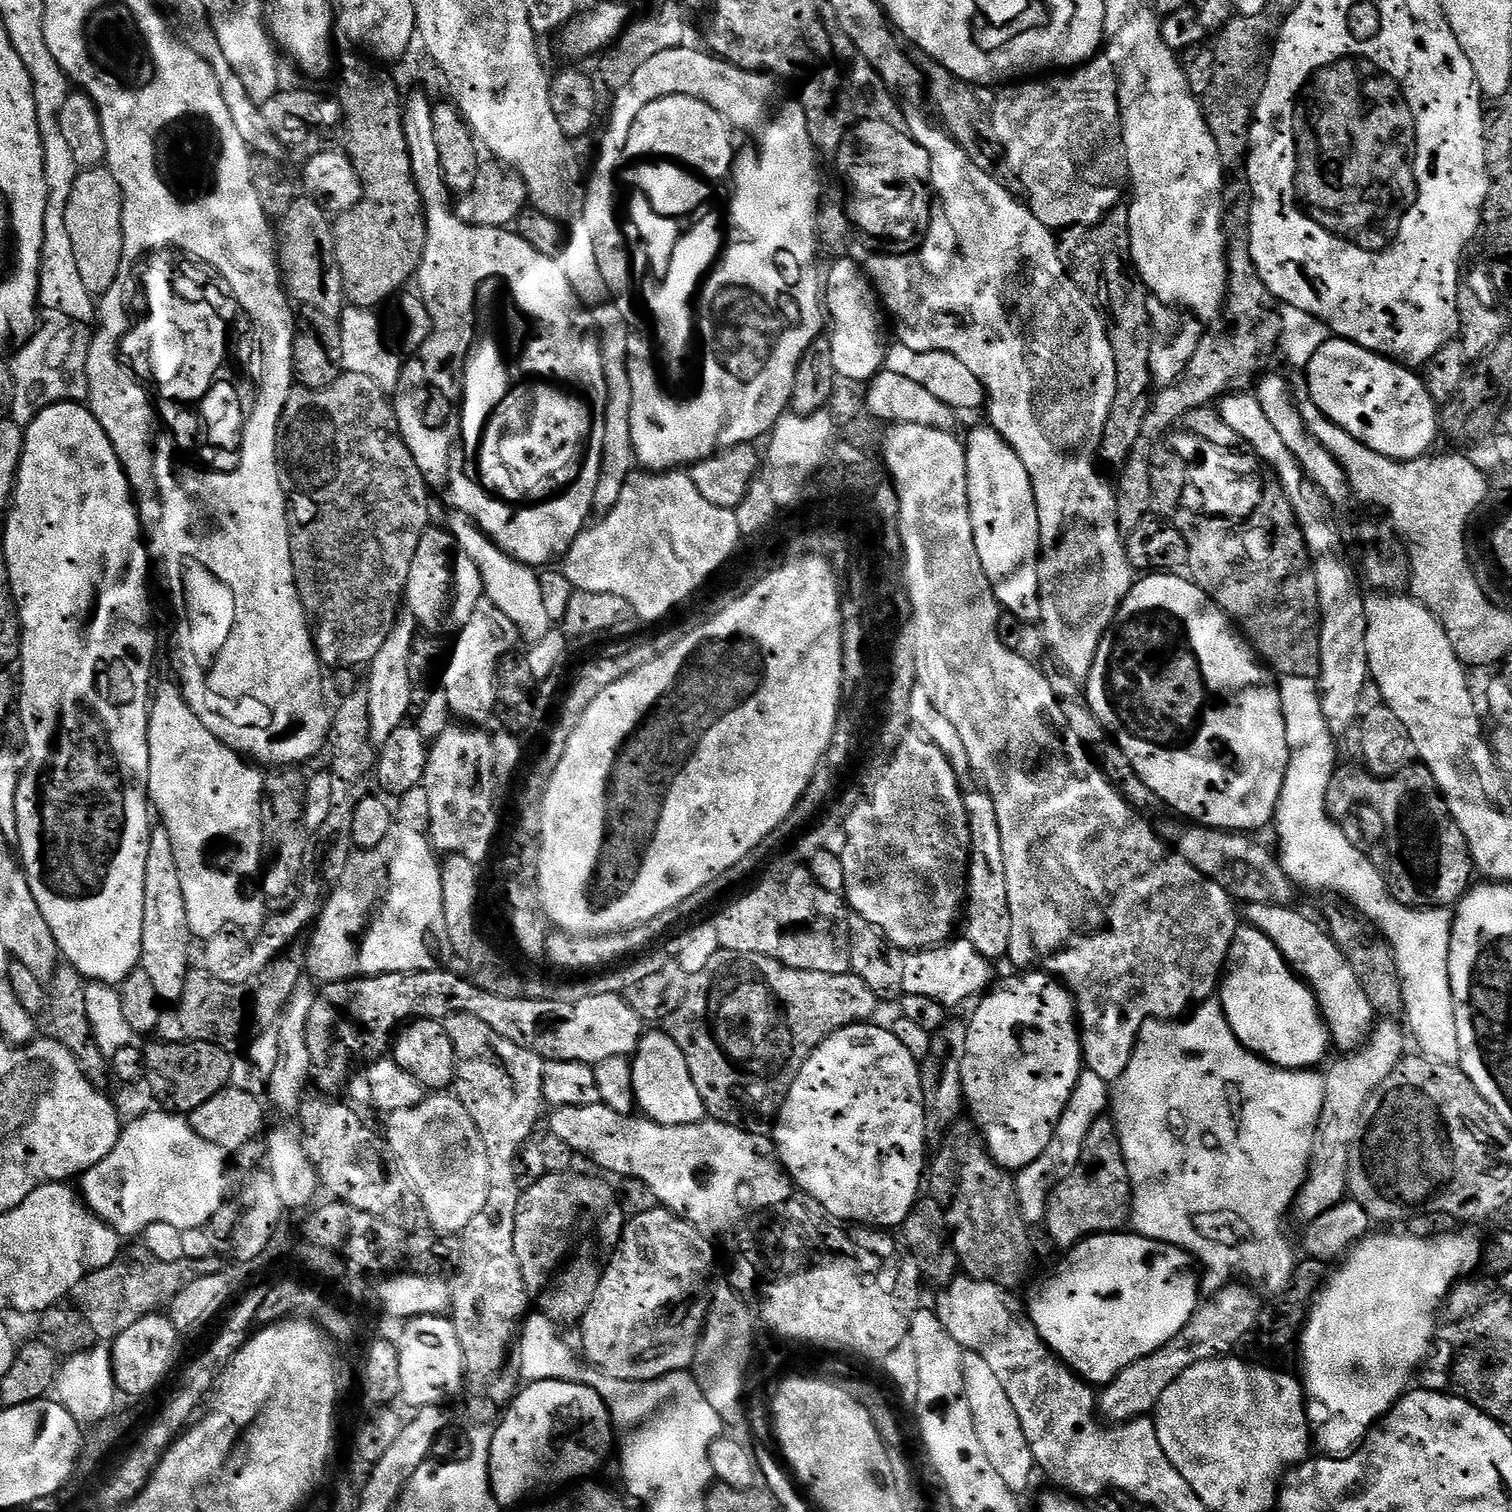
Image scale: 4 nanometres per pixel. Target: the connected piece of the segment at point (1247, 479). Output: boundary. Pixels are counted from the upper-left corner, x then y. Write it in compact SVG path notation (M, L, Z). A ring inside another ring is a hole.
M1176 430L1174 446L1188 462L1187 483L1202 493L1204 512L1221 519L1240 521L1252 516L1263 500L1264 485L1258 474L1259 463L1251 456L1234 452L1218 444L1210 444L1209 437L1187 430Z

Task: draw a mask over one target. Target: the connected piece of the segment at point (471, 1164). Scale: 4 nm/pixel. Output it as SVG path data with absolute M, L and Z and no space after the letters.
M428 1094L428 1095L425 1095L423 1102L421 1102L421 1104L419 1104L418 1106L410 1106L406 1110L398 1110L397 1112L393 1112L391 1113L391 1115L387 1117L387 1120L388 1120L388 1132L386 1131L386 1139L388 1142L388 1147L392 1149L393 1156L395 1156L396 1159L400 1161L400 1167L404 1175L407 1176L408 1183L411 1184L412 1189L416 1191L416 1199L418 1201L419 1207L422 1209L422 1212L424 1207L424 1212L426 1215L428 1215L429 1222L433 1224L433 1225L432 1224L429 1224L429 1225L431 1225L431 1227L435 1229L437 1233L440 1233L440 1234L463 1233L464 1228L466 1226L470 1226L470 1221L472 1221L478 1215L478 1210L482 1210L482 1205L484 1205L484 1203L486 1202L486 1193L490 1191L490 1162L486 1158L486 1142L482 1142L482 1134L478 1134L478 1126L474 1122L474 1118L470 1118L470 1114L466 1114L466 1106L462 1106L462 1102L454 1094Z

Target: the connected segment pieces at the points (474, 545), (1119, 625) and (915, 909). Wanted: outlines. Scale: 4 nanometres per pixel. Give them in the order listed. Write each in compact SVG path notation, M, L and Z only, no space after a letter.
M453 511L448 517L446 528L456 539L458 546L462 546L464 553L470 557L470 562L478 566L484 596L490 602L494 602L494 606L498 606L498 610L502 610L502 614L506 614L510 622L514 622L514 626L520 632L520 640L526 642L525 645L534 645L546 638L546 634L553 632L554 625L550 613L546 610L546 601L542 598L542 586L537 569L529 568L527 564L518 562L513 556L506 554L466 514Z
M1158 572L1141 575L1120 603L1115 622L1102 638L1098 654L1094 654L1092 669L1083 690L1090 710L1094 710L1098 722L1102 722L1109 737L1124 751L1138 778L1142 778L1142 782L1146 782L1146 786L1150 786L1150 790L1154 790L1154 794L1158 794L1160 801L1169 809L1181 812L1185 821L1203 824L1206 828L1256 834L1259 828L1264 828L1267 824L1269 827L1276 819L1278 798L1282 794L1282 782L1288 769L1286 722L1282 714L1280 689L1271 678L1273 679L1269 669L1261 663L1252 645L1237 631L1229 616L1191 578L1184 574Z
M916 730L909 731L904 741L896 747L894 755L887 761L886 767L879 773L879 776L880 781L873 786L872 792L870 788L865 800L849 814L848 820L842 829L844 849L840 848L838 852L842 862L843 873L845 874L845 888L842 895L849 909L855 915L866 918L866 922L870 922L875 928L880 929L884 937L896 948L901 950L935 948L945 943L953 935L953 933L951 934L952 927L955 926L956 919L959 916L961 919L962 909L966 904L966 881L972 843L970 842L968 815L964 805L964 792L962 787L960 788L961 781L950 766L946 754L942 754L942 750L938 750L938 746L934 746L934 742L930 742Z

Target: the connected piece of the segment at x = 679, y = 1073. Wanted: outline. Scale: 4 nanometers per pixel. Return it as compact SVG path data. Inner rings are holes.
M647 1031L641 1037L631 1065L632 1088L635 1091L637 1107L647 1119L660 1125L699 1124L705 1119L707 1112L701 1094L690 1078L685 1055L667 1031Z

